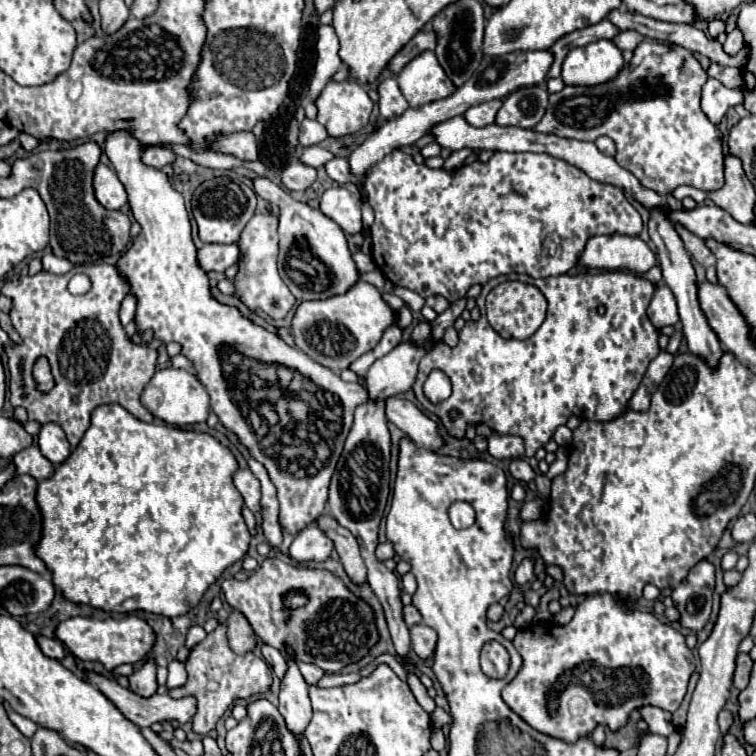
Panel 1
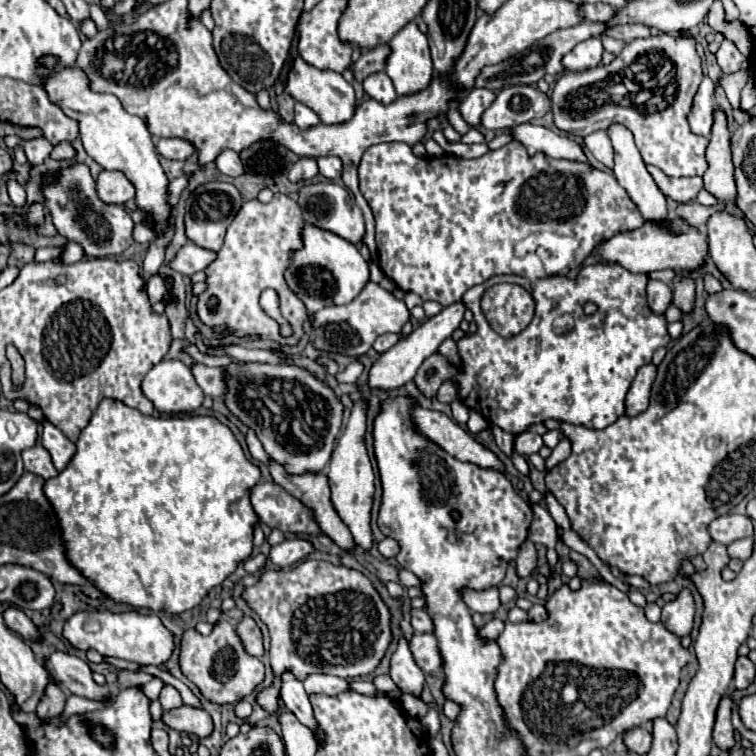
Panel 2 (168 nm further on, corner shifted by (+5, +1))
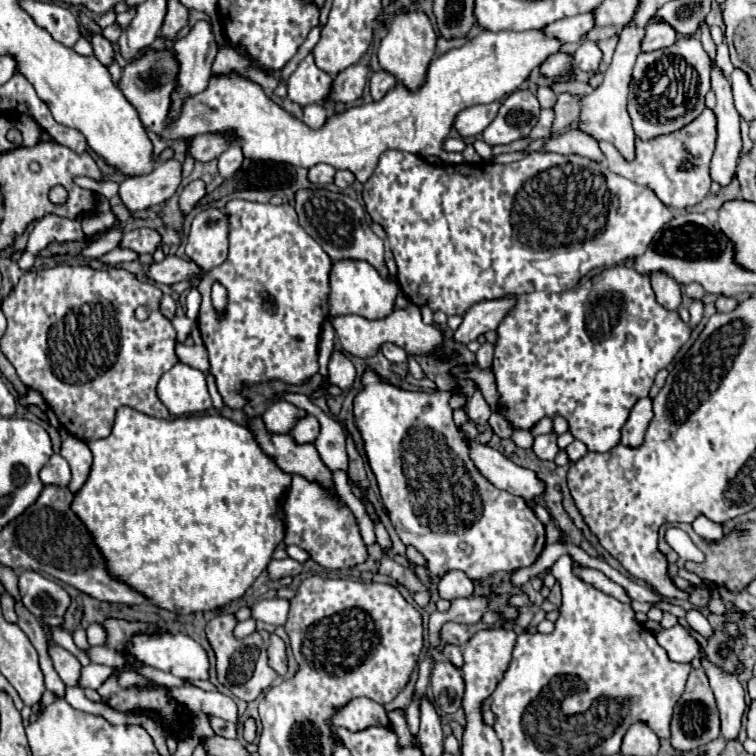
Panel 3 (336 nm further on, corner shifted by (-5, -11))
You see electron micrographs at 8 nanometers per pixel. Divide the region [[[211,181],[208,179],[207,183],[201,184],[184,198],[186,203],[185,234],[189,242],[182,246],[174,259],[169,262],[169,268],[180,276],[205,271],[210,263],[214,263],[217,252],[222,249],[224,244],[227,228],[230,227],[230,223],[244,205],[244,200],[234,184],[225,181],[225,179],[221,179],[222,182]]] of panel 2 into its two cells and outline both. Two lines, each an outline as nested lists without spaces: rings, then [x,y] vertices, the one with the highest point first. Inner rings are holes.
[[[208,179],[207,183],[201,184],[184,198],[186,203],[185,234],[189,242],[217,253],[222,249],[227,228],[240,212],[244,200],[242,200],[238,188],[231,182],[227,182],[225,179],[221,179],[222,182],[211,181]]]
[[[191,242],[186,243],[177,252],[174,259],[169,262],[169,268],[180,276],[205,271],[210,266],[210,263],[214,263],[217,258],[217,253],[214,253],[213,250],[202,248]]]

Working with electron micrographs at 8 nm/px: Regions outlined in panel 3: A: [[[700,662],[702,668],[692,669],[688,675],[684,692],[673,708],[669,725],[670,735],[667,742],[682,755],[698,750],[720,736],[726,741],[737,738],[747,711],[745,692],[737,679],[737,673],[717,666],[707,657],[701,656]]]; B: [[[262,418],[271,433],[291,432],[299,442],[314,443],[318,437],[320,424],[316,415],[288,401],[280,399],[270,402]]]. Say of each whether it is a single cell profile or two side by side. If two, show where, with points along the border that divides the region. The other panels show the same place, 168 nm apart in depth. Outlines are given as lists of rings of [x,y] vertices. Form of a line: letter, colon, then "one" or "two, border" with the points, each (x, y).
A: two, border (702, 668), (716, 703), (721, 735)
B: two, border (308, 412), (298, 421), (290, 431)

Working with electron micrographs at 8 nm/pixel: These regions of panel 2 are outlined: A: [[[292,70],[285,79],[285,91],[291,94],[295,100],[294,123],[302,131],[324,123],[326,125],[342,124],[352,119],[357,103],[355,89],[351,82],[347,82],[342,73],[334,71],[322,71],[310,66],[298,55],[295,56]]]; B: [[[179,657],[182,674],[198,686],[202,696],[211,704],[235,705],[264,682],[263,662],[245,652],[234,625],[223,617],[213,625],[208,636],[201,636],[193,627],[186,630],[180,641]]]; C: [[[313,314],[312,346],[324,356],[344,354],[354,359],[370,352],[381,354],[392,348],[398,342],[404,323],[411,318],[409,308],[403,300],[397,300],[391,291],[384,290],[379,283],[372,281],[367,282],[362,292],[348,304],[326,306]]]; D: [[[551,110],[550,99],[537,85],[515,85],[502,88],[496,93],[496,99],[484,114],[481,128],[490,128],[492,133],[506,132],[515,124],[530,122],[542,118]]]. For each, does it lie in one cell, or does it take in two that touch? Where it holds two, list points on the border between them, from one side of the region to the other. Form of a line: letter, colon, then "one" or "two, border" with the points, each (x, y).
A: two, border (295, 103), (299, 101), (309, 107), (316, 114), (320, 123)
B: one
C: two, border (399, 336), (395, 332), (382, 333), (373, 342), (372, 351)
D: one

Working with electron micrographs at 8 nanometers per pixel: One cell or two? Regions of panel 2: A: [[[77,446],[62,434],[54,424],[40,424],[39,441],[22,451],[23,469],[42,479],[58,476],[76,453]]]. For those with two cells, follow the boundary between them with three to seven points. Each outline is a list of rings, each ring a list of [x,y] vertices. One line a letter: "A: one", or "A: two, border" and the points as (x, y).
A: two, border (38, 442), (47, 451), (53, 466), (59, 472)

